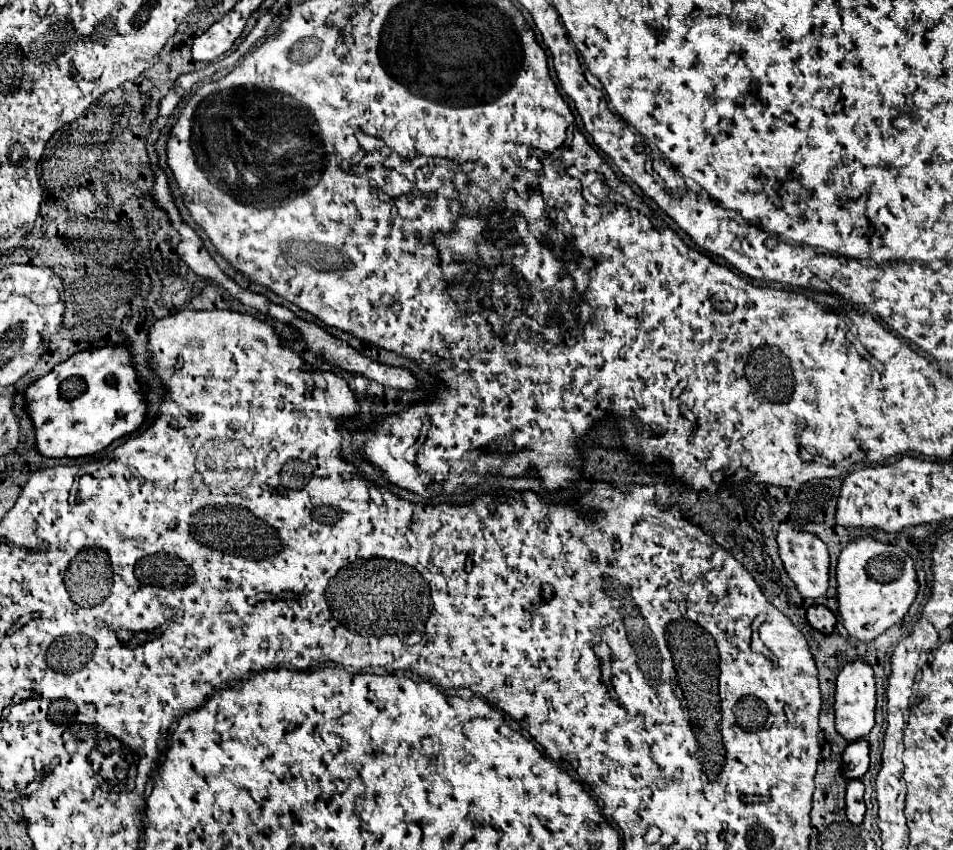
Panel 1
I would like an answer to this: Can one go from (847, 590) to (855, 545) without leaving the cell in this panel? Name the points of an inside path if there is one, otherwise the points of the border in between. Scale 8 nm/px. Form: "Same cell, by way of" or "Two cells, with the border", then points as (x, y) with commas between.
Same cell, by way of (843, 583)

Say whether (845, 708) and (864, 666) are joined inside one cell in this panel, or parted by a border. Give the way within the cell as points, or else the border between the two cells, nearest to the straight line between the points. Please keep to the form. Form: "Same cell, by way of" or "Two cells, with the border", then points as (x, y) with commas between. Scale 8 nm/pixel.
Same cell, by way of (848, 708), (863, 702), (860, 687)

